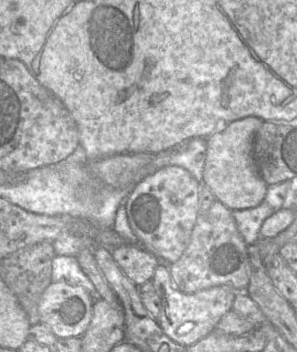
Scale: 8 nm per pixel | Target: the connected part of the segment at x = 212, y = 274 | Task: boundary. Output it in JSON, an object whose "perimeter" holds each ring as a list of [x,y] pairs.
{"perimeter":[[[215,200],[209,209],[199,213],[189,244],[181,257],[168,265],[171,279],[184,293],[215,286],[227,286],[237,292],[244,292],[251,274],[248,246],[238,231],[232,210]]]}

